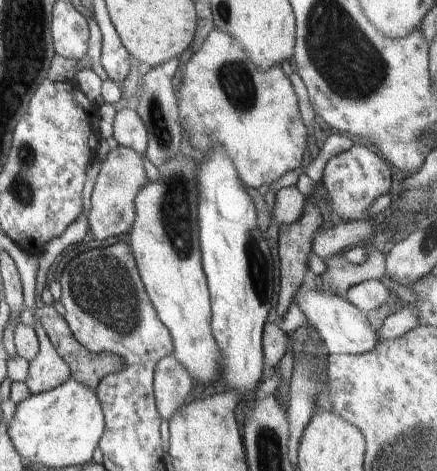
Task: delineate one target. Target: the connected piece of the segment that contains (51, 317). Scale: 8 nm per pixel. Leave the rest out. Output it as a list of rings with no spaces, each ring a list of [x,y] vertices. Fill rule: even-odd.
[[[52,305],[37,308],[34,312],[34,320],[44,327],[46,334],[49,336],[51,343],[54,344],[55,351],[59,353],[59,357],[69,366],[71,377],[89,387],[91,391],[95,391],[97,385],[103,377],[109,375],[122,374],[124,363],[117,355],[109,355],[109,353],[95,354],[85,349],[74,337],[65,321],[64,316],[59,314]]]

